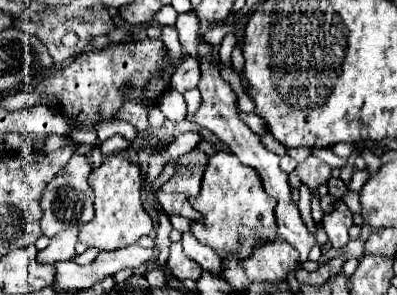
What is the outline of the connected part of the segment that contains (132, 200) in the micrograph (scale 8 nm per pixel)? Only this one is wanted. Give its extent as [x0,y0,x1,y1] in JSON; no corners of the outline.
[80,155,154,251]

